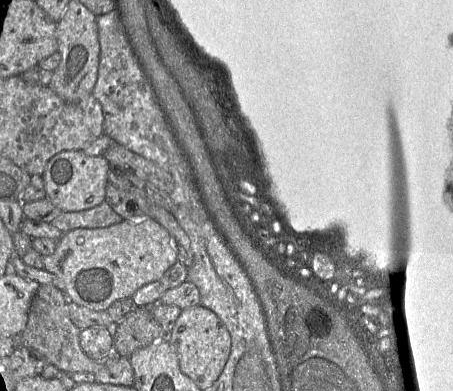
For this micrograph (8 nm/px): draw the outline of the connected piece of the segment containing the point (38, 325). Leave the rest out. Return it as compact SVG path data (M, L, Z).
M40 285L30 304L27 323L18 336L21 343L38 354L45 363L51 364L66 374L86 372L94 374L103 363L89 359L80 347L80 329L71 321L68 313L68 298L55 285Z

